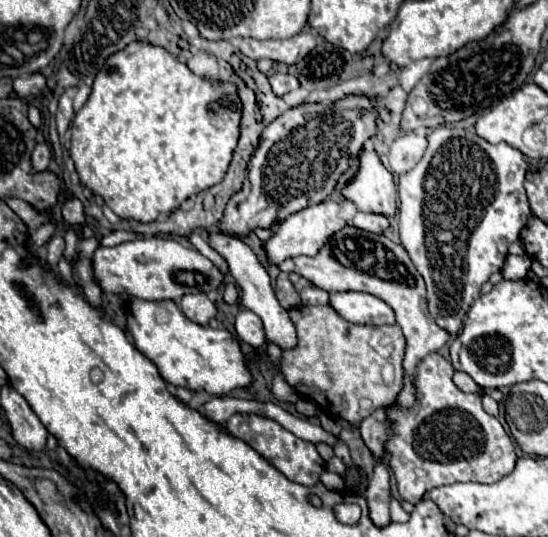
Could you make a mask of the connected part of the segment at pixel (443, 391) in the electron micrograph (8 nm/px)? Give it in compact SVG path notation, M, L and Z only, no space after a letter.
M439 353L427 355L417 365L417 407L409 413L409 409L391 409L389 419L393 421L395 437L387 441L385 449L389 453L389 467L397 477L399 495L403 501L419 503L423 493L429 487L449 485L457 481L477 481L477 483L495 483L497 479L509 475L517 463L515 445L511 437L505 433L503 425L497 417L489 415L481 407L481 395L463 393L453 383L453 365L441 357Z

